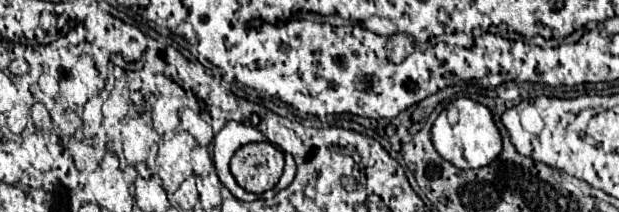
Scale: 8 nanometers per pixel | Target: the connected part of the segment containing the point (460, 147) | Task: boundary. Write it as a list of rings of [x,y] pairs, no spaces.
[[[457,99],[455,107],[459,109],[459,121],[449,125],[445,113],[441,113],[431,127],[431,141],[435,151],[457,169],[479,169],[489,165],[501,153],[501,135],[493,123],[491,111],[471,99]]]

